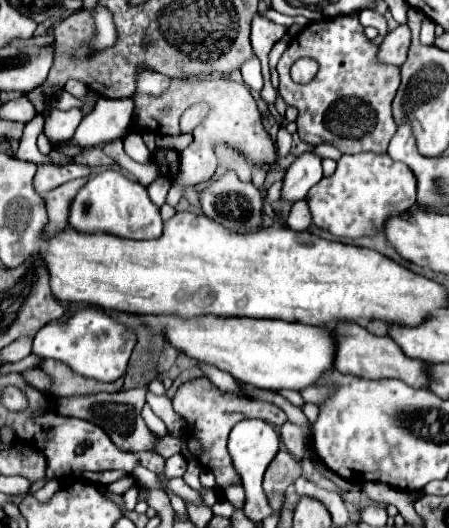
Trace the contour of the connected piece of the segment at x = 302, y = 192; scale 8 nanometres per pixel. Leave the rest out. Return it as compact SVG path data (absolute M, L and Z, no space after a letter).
M305 152L297 156L297 160L289 166L283 188L281 188L281 200L295 204L297 200L303 200L311 186L315 186L321 180L321 158L313 152Z

